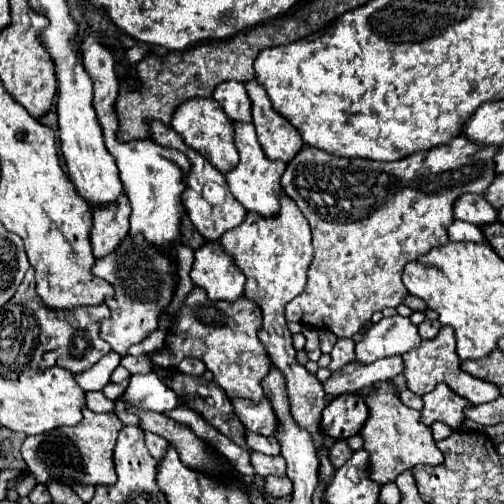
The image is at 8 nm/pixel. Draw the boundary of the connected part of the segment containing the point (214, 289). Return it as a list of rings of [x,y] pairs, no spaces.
[[[205,242],[195,250],[191,280],[207,290],[211,300],[237,300],[243,296],[245,276],[219,242]]]

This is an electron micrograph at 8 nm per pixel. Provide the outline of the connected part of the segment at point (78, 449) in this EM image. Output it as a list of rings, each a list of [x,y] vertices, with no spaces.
[[[83,406],[83,420],[71,428],[55,428],[47,434],[27,436],[21,446],[21,456],[37,482],[61,484],[113,484],[117,480],[113,466],[113,448],[123,422],[115,414],[97,414]]]

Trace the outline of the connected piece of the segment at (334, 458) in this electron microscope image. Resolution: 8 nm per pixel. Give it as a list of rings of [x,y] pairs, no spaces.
[[[339,440],[339,442],[335,442],[331,448],[329,448],[329,458],[331,458],[331,464],[335,466],[335,468],[341,468],[349,458],[351,458],[351,448],[347,446],[347,442],[345,440]]]

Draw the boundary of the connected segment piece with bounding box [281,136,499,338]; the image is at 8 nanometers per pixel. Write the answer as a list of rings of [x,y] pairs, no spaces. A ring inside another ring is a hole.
[[[455,136],[451,144],[421,150],[395,162],[371,162],[363,158],[335,158],[325,150],[303,146],[287,164],[281,186],[307,218],[313,236],[313,260],[307,270],[307,286],[285,306],[285,318],[317,330],[329,330],[339,338],[357,334],[371,316],[383,308],[397,308],[407,296],[401,282],[403,266],[427,254],[433,246],[449,242],[447,226],[455,220],[453,204],[465,192],[483,194],[493,182],[493,156],[497,146],[475,146],[463,136]]]

